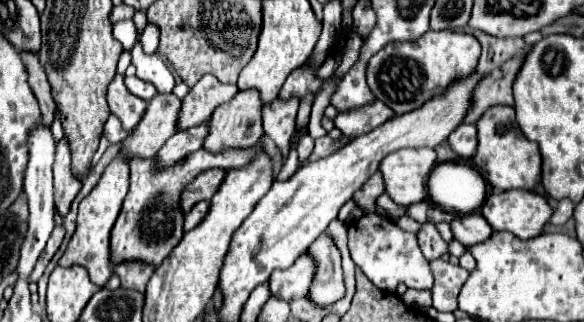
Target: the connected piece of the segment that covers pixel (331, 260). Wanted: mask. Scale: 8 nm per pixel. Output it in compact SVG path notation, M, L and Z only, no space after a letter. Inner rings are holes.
M322 234L310 250L312 256L316 256L318 264L318 274L316 280L312 282L310 296L316 304L330 306L336 300L344 296L344 278L342 278L342 266L340 266L340 250L332 242L328 234Z

